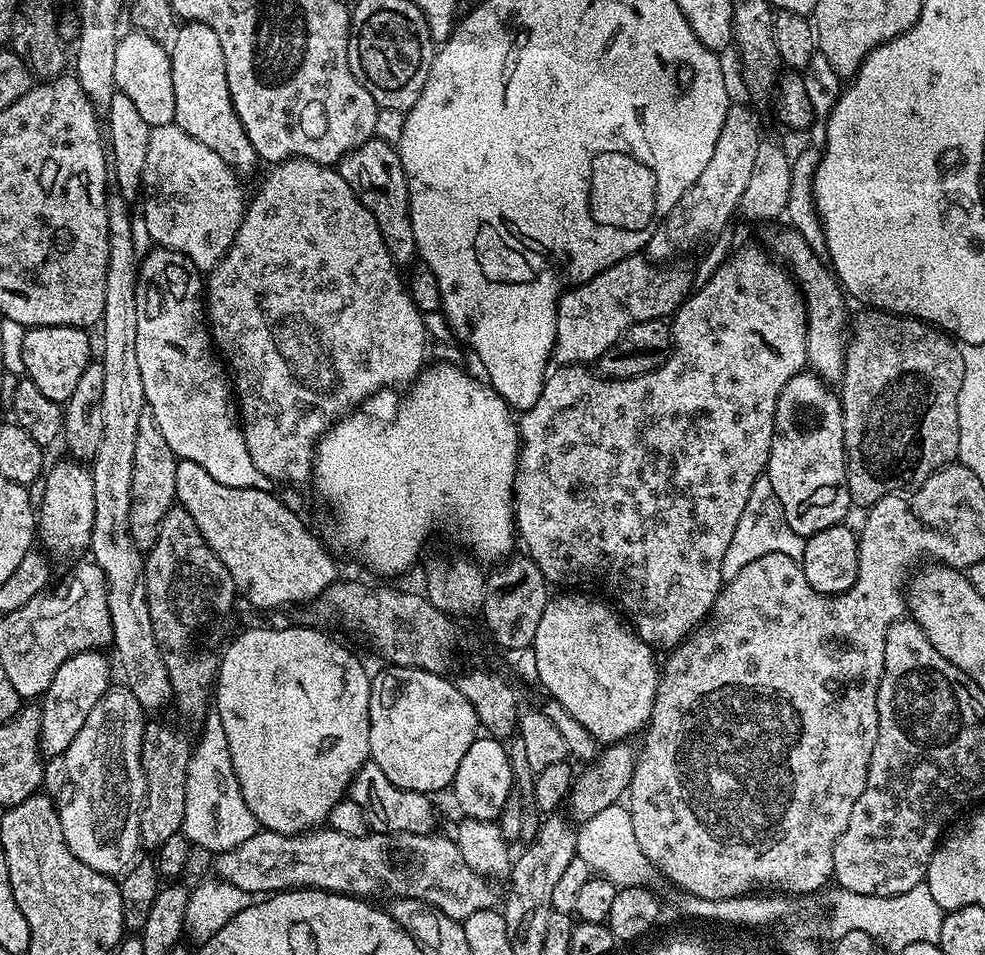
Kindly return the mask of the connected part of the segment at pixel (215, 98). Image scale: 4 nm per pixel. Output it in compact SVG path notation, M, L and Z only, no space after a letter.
M190 20L175 29L171 40L168 57L170 78L174 82L175 124L186 130L190 138L198 138L198 142L210 146L210 150L214 150L214 154L218 154L218 158L236 169L237 173L254 171L258 157L250 138L246 138L246 130L230 98L230 86L226 82L226 58L222 54L218 34L214 34L210 26Z

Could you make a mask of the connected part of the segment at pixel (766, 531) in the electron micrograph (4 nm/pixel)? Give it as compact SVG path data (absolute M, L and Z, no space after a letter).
M761 474L754 482L754 490L750 490L750 498L746 498L746 510L742 510L738 526L734 526L734 538L730 538L730 546L726 546L722 578L725 582L732 580L744 566L750 566L754 558L762 558L762 554L786 554L797 562L803 561L804 541L805 537L790 530L786 514L774 494L774 486L770 486L770 478Z

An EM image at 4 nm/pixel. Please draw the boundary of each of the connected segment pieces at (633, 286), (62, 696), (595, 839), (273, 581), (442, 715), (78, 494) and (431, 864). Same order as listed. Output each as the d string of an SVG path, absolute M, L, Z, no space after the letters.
M644 254L627 256L586 283L561 292L556 303L555 363L591 365L591 360L599 361L600 355L610 350L630 326L671 317L693 291L693 273L689 269L664 267L668 266L657 266Z
M100 650L79 652L66 658L62 666L58 666L58 674L54 674L39 705L42 714L40 751L45 757L63 756L70 742L74 742L74 734L82 730L82 722L86 722L90 710L94 710L94 706L98 706L98 702L110 690L113 683L112 668L104 655L105 653Z
M623 803L606 806L594 818L579 825L576 833L576 854L590 866L597 877L609 880L620 888L644 886L654 874L652 863L642 854L642 846L638 846L638 838L634 838L634 822L630 822L630 814Z
M180 460L174 474L176 499L179 507L194 518L194 526L202 530L202 538L218 554L222 566L230 570L234 586L241 597L244 596L256 608L267 610L288 610L293 606L303 606L318 598L328 586L338 579L336 560L324 549L324 544L303 524L301 517L284 505L279 495L271 496L271 491L258 488L238 489L216 482L198 463Z
M395 666L385 667L385 672L381 676L373 675L371 677L372 685L370 686L370 746L368 754L371 763L381 768L382 774L386 774L386 778L390 778L390 782L394 782L394 786L398 786L402 790L414 790L415 792L423 792L425 794L437 794L445 788L451 789L452 780L458 774L458 762L462 762L466 750L470 750L470 746L478 739L478 725L476 715L474 714L474 706L470 706L470 702L466 702L466 698L461 694L459 687L455 683L452 684L447 680L447 675L438 672L427 672L421 668L398 668Z
M63 458L47 469L46 490L38 507L38 540L53 557L80 556L89 551L94 529L94 478L91 467L81 461Z
M328 827L298 832L294 836L257 830L237 848L221 852L215 857L215 875L223 883L253 894L275 894L294 888L320 888L324 892L343 892L357 898L376 898L372 896L380 896L383 892L388 898L418 898L442 910L442 914L461 922L470 918L470 914L478 914L478 910L497 907L498 896L496 900L496 892L492 889L493 881L470 870L455 839L448 837L447 840L441 834L406 834L387 830L376 830L373 836L347 836L344 832L335 832Z

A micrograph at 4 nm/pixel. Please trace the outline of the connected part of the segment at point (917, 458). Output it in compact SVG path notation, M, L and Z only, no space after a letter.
M864 310L860 317L850 324L850 335L844 350L844 376L838 381L838 395L842 410L842 426L844 427L844 459L848 477L848 492L852 495L853 505L871 506L878 503L884 496L903 493L913 486L922 483L930 474L953 463L959 457L958 450L958 394L962 386L964 374L963 354L961 345L951 335L941 329L910 316L898 316L895 312Z

